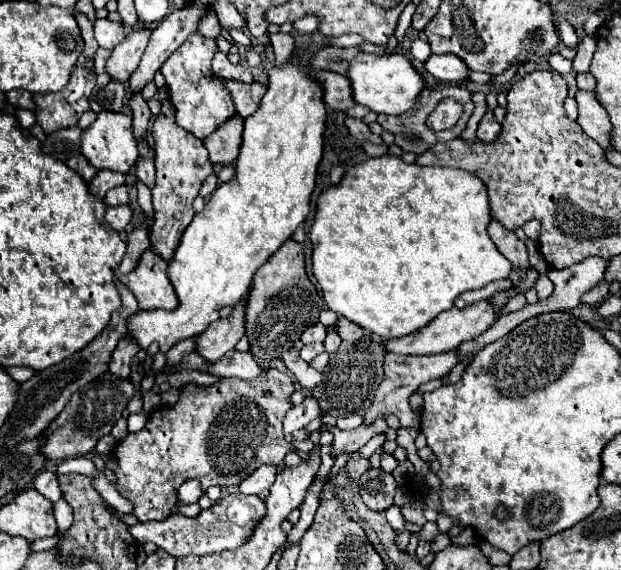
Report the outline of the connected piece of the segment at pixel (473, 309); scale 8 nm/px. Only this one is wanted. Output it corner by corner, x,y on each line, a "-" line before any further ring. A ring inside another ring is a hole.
493,297
481,299
475,305
469,305
465,309
449,309
437,315
429,325
425,325
421,331
415,331
413,335
405,335
401,339
389,339
387,341
387,351
389,353
401,353
401,355
435,355
435,353
445,353
451,349
457,349
463,341
471,341
479,337
483,331
487,331
499,317
501,311
493,305

